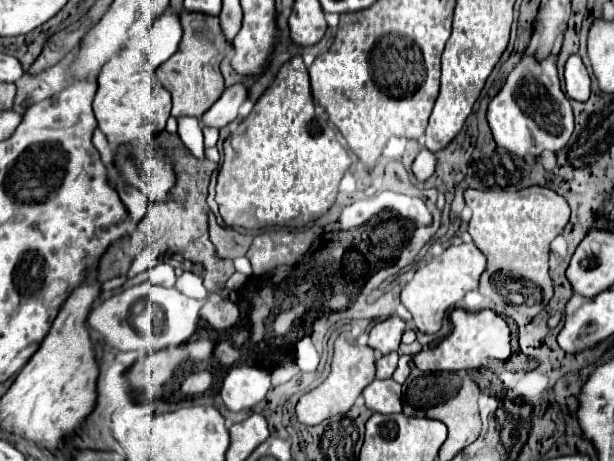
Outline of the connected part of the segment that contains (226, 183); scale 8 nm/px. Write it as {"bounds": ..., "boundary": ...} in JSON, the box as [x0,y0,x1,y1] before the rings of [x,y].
{"bounds":[216,55,352,229],"boundary":[[[298,55],[280,67],[274,83],[256,101],[252,113],[224,141],[224,163],[218,175],[216,203],[226,225],[238,225],[246,229],[262,229],[272,225],[290,229],[304,227],[316,221],[334,205],[338,183],[350,165],[352,159],[338,141],[334,127],[330,127],[326,119],[318,119],[316,115],[308,69]]]}

